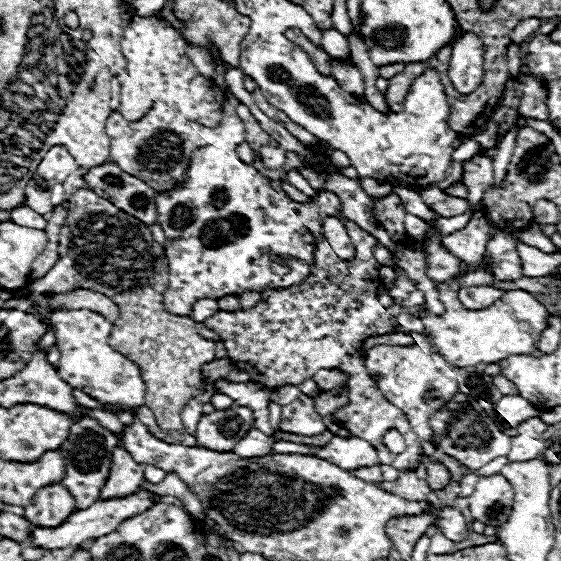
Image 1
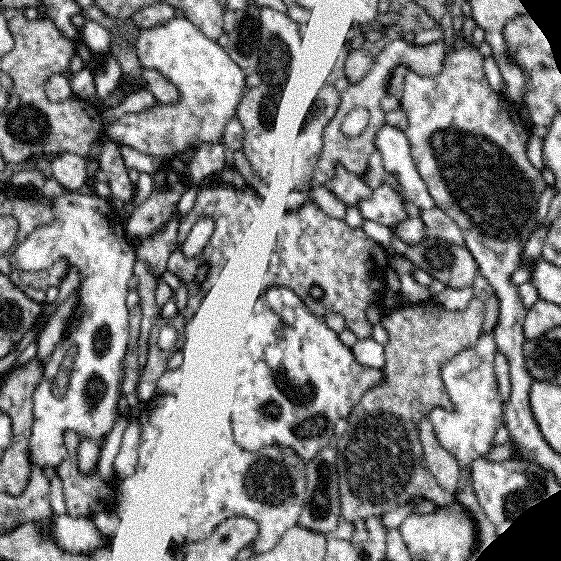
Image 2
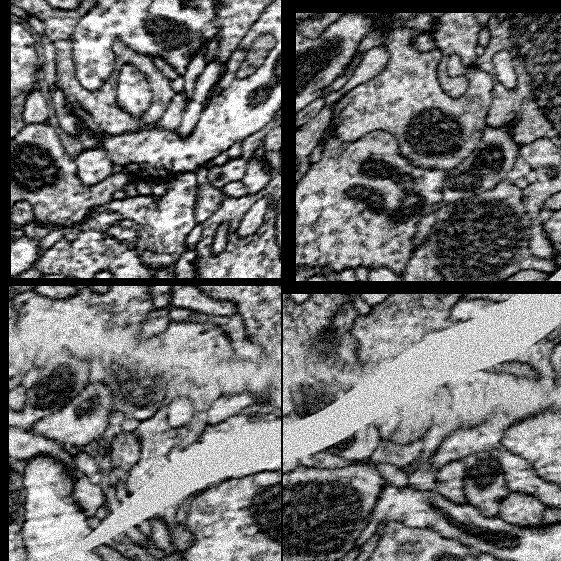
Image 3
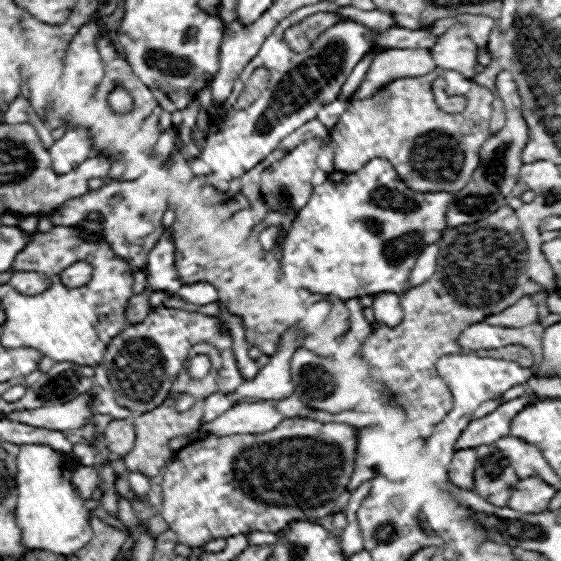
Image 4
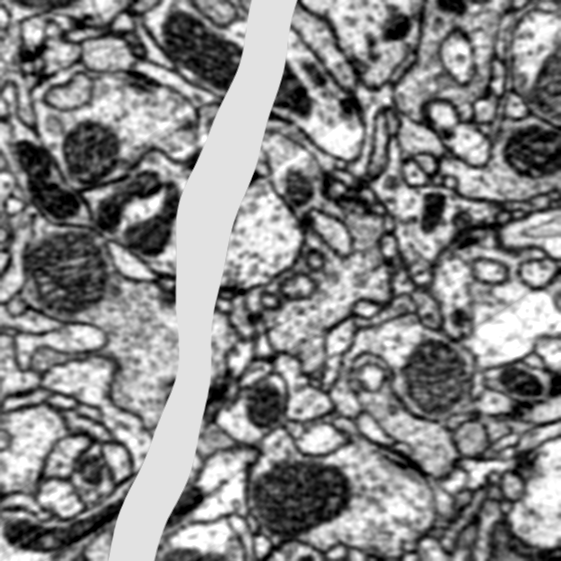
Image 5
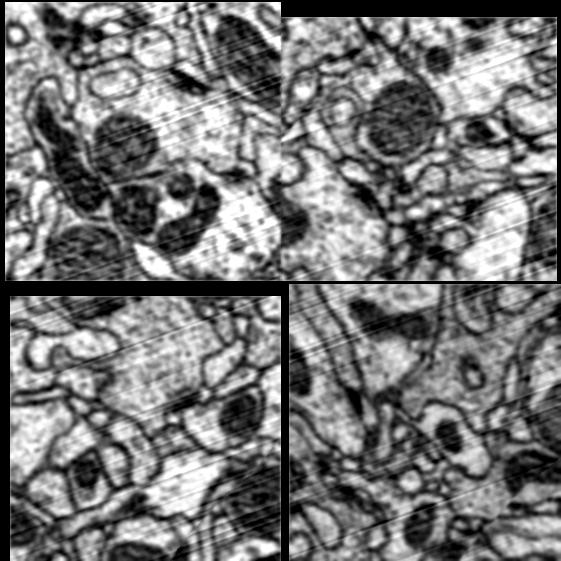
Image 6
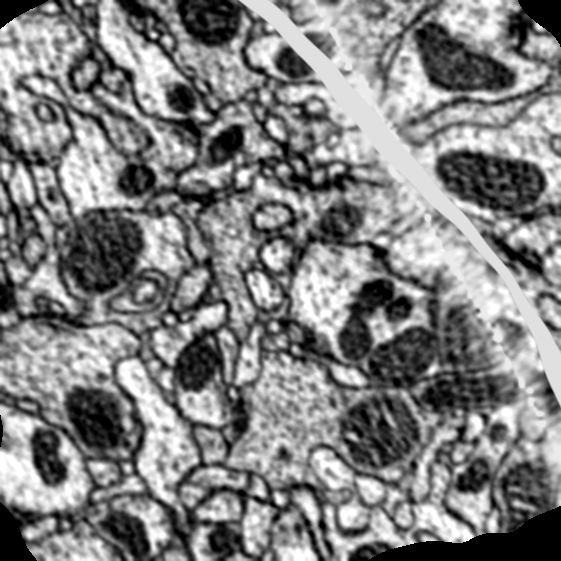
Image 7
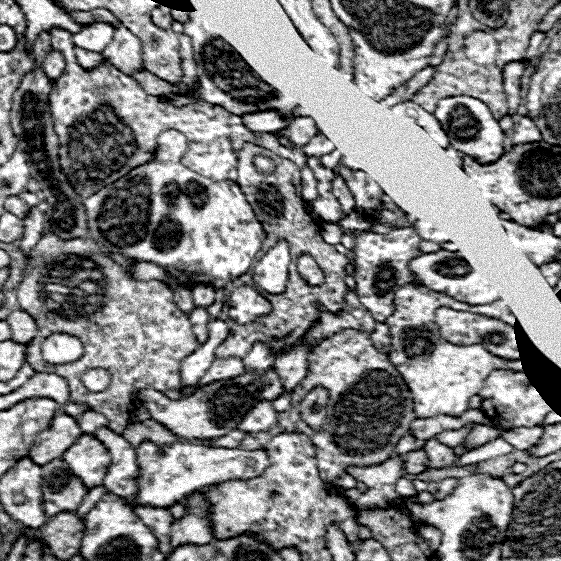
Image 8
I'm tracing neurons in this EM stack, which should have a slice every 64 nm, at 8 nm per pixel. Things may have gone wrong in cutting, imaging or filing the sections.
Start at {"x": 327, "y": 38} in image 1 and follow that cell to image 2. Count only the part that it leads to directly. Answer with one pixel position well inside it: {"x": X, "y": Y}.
{"x": 55, "y": 328}

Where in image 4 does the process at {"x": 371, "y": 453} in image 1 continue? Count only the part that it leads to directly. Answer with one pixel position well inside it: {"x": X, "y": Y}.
{"x": 245, "y": 419}

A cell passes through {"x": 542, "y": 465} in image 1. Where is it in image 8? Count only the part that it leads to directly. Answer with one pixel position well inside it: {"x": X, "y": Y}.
{"x": 474, "y": 518}

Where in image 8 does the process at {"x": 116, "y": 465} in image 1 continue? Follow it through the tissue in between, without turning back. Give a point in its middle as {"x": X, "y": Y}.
{"x": 88, "y": 459}

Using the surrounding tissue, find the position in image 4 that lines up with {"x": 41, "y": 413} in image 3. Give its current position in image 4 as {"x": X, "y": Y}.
{"x": 39, "y": 406}

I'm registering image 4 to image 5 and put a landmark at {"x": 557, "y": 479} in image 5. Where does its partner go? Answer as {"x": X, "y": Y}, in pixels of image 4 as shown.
{"x": 42, "y": 486}

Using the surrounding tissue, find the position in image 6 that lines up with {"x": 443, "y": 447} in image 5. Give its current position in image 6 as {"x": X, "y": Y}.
{"x": 404, "y": 188}

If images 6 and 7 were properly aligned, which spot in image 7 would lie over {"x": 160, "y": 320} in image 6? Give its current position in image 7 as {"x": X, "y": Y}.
{"x": 311, "y": 396}

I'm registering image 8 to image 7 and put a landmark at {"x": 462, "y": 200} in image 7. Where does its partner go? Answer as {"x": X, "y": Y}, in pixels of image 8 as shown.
{"x": 239, "y": 106}

